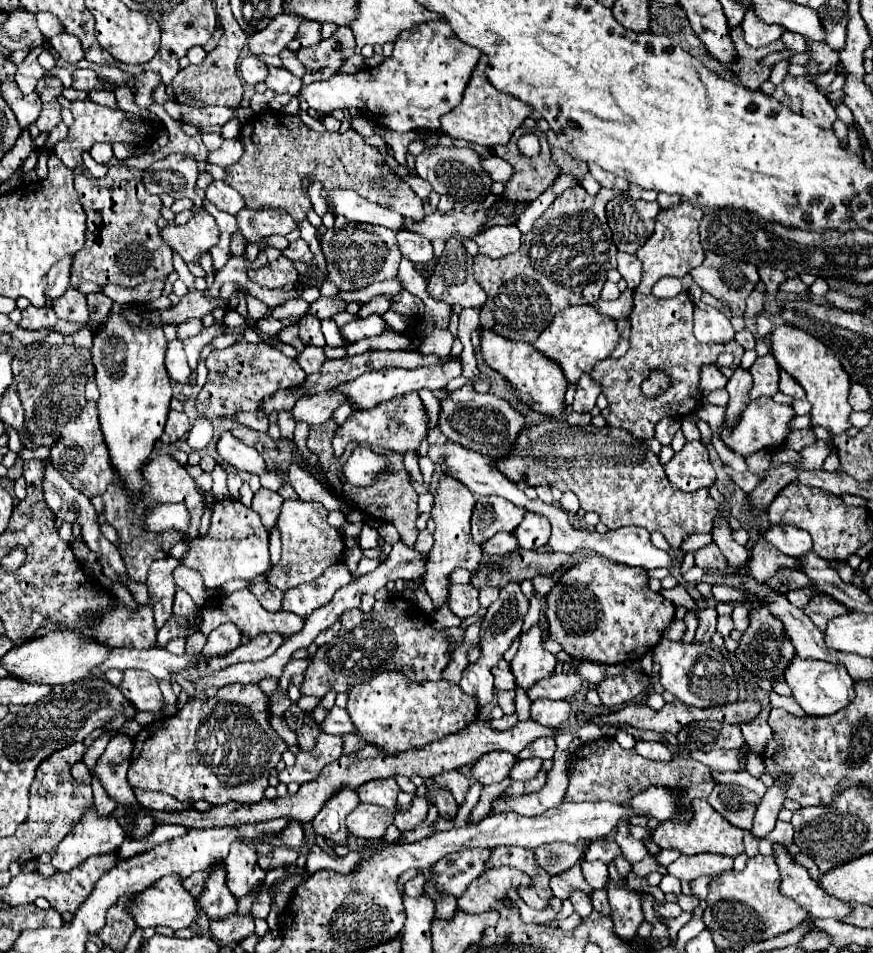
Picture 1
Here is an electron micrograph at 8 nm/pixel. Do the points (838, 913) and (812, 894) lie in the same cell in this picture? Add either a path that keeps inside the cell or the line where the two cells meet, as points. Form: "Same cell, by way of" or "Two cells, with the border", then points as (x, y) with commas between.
Same cell, by way of (823, 909)

